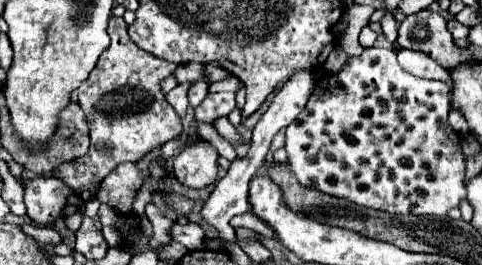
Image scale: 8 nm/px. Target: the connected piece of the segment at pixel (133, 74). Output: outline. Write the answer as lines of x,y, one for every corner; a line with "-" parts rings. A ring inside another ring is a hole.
110,17
108,33
112,43
100,55
94,71
88,75
88,81
78,89
78,103
90,125
88,153
54,169
54,177
70,187
72,193
76,193
82,201
90,201
102,179
120,163
140,161
150,151
172,139
178,139
184,129
180,115
166,101
160,87
162,79
172,75
178,65
142,51
128,37
126,29
128,25
122,17

